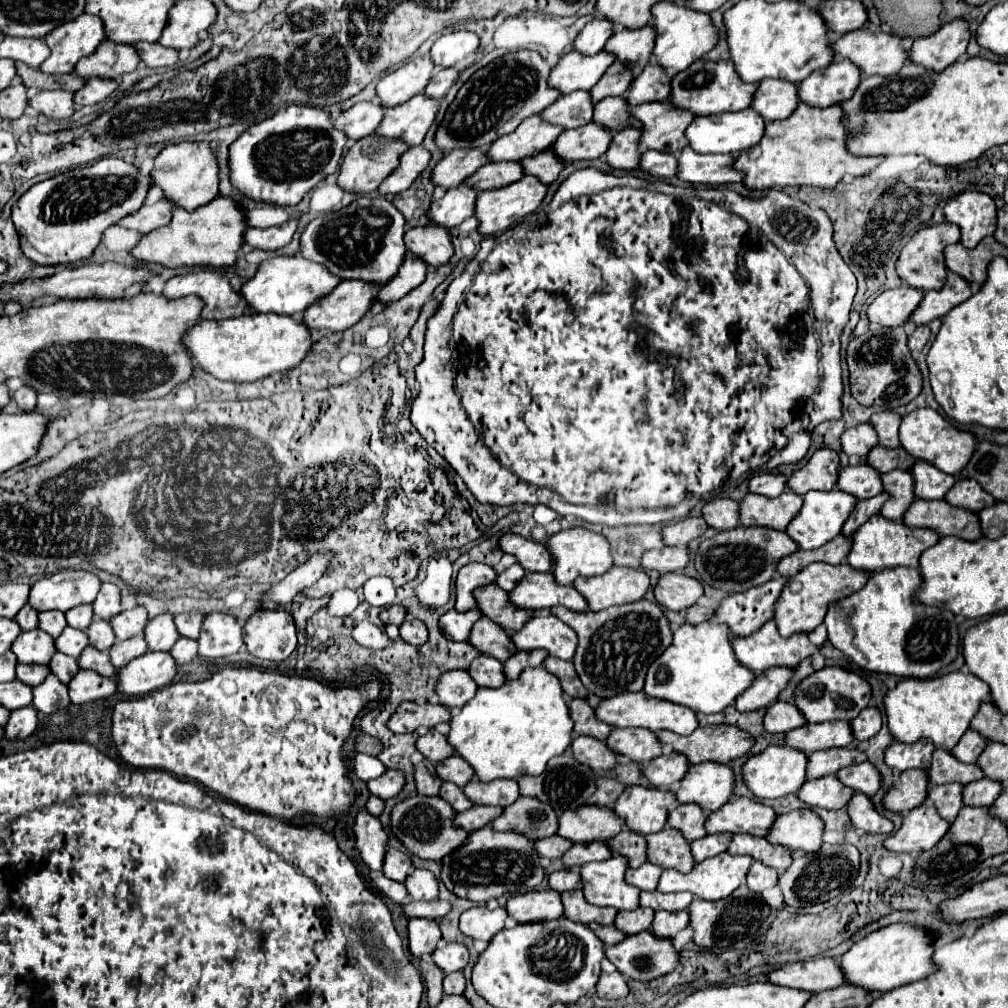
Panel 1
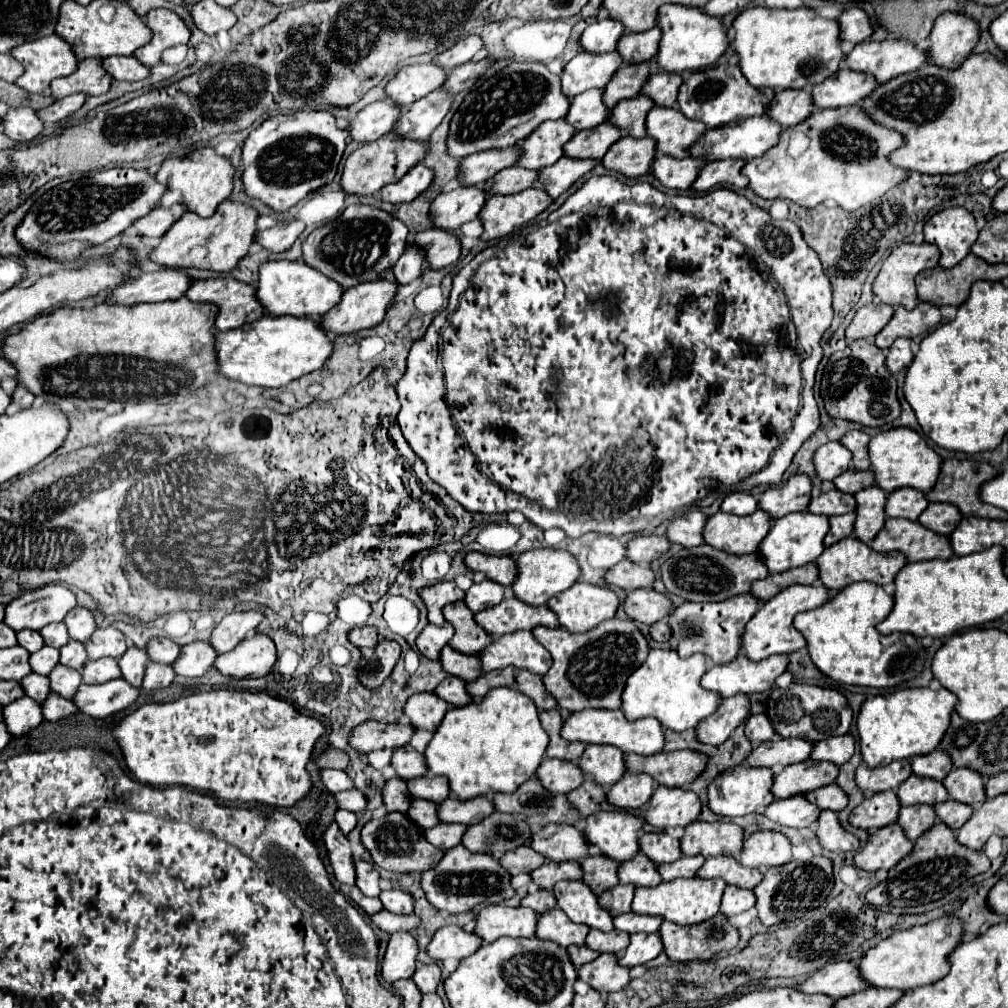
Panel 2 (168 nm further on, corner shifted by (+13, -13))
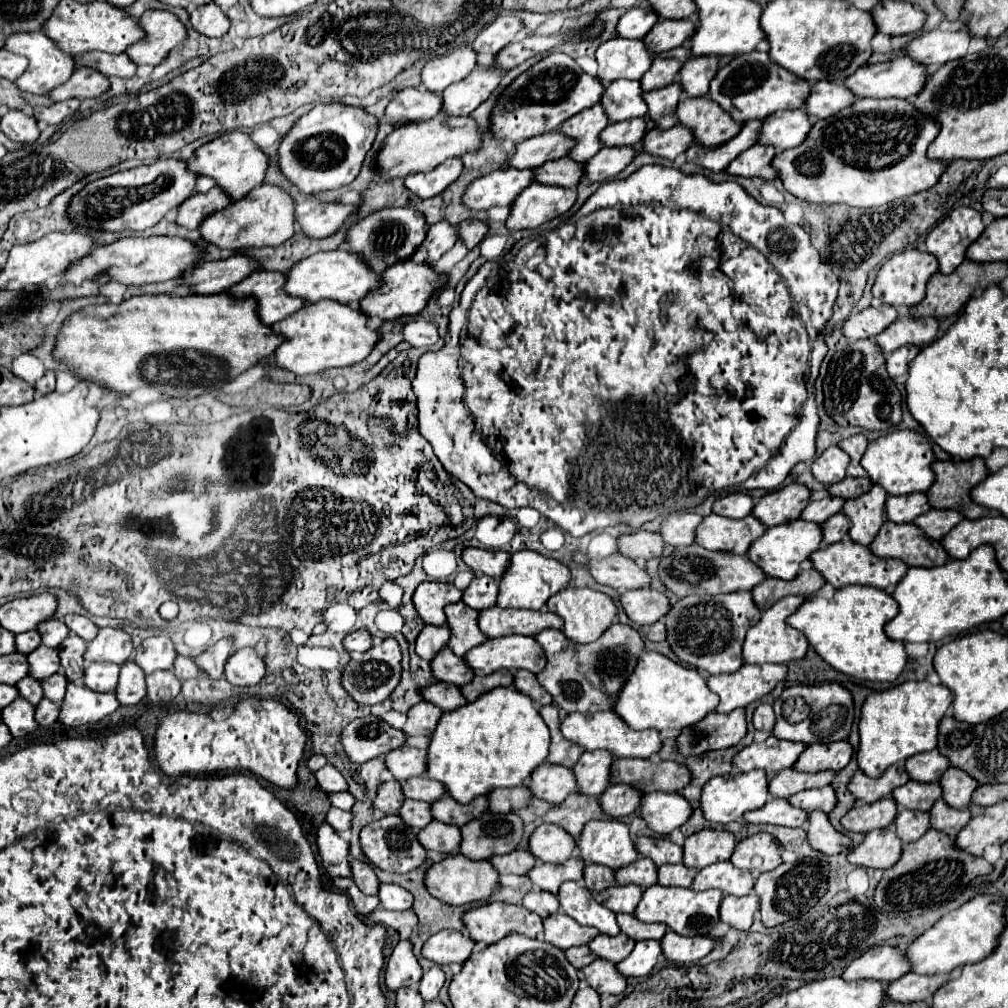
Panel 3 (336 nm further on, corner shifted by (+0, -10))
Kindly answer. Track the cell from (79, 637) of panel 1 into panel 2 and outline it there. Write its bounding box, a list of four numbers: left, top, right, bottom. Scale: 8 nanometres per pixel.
[30,646,60,674]

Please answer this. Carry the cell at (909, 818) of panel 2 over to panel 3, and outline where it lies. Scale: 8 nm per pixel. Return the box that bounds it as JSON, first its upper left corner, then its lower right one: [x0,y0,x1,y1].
[893,809,929,843]

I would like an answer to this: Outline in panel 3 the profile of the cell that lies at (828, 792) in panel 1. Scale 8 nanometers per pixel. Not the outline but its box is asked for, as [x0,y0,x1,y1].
[743,799,807,827]

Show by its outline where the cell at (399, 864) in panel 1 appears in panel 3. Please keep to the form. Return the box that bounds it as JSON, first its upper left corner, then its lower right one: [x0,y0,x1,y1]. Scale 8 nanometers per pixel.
[351,859,379,895]

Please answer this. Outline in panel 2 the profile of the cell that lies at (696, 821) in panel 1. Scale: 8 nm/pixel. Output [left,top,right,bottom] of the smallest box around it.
[640,832,682,862]

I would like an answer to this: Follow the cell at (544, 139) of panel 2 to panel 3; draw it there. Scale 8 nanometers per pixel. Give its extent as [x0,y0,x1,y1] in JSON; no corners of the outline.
[561,103,609,163]

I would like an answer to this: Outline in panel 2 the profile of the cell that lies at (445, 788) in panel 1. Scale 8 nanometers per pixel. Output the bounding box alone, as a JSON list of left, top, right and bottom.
[406,798,440,828]

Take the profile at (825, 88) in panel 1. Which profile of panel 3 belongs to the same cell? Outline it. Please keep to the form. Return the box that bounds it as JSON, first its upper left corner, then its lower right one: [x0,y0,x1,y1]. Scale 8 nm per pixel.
[845,53,929,99]

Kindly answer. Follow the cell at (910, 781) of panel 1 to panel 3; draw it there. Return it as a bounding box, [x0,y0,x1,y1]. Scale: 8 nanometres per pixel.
[841,797,897,833]

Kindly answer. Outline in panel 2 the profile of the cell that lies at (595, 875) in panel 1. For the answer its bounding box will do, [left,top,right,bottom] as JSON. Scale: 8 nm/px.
[554,880,614,932]

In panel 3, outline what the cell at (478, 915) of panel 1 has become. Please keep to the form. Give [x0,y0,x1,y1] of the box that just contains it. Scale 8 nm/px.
[421,931,475,965]

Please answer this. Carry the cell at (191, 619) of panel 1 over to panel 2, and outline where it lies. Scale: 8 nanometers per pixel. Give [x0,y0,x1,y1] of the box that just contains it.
[146,638,180,664]

